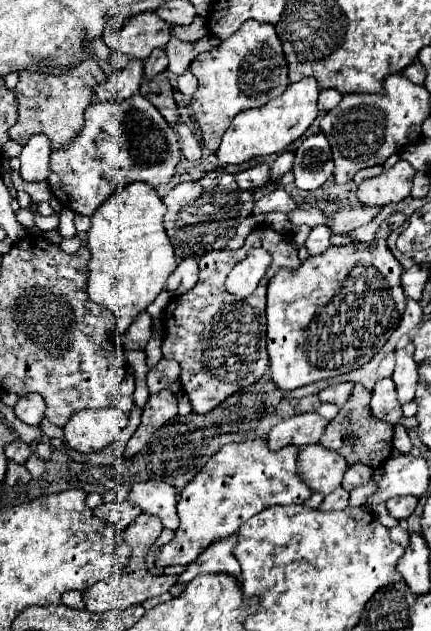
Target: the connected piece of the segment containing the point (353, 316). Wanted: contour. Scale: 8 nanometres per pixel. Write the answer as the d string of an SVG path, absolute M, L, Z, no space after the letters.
M385 240L371 246L331 246L321 256L309 256L295 270L277 270L267 286L267 352L275 386L281 390L295 390L323 378L341 376L369 362L387 342L389 332L399 324L405 310L405 294L399 280L401 272L403 268L393 258Z

